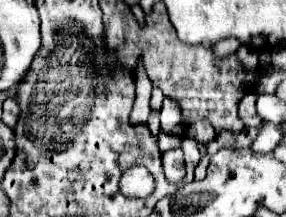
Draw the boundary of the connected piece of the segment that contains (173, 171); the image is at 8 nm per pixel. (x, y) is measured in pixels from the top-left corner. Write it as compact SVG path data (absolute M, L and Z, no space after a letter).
M170 149L162 155L163 171L169 182L177 183L185 176L185 162L182 149Z

